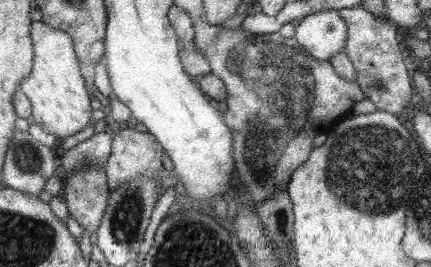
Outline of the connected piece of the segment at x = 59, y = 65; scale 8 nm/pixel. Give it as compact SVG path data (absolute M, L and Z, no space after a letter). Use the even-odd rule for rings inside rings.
M33 21L33 71L20 85L30 101L33 121L59 142L67 135L81 131L91 117L89 95L79 75L79 61L73 53L72 38L68 32L49 27L41 21Z

